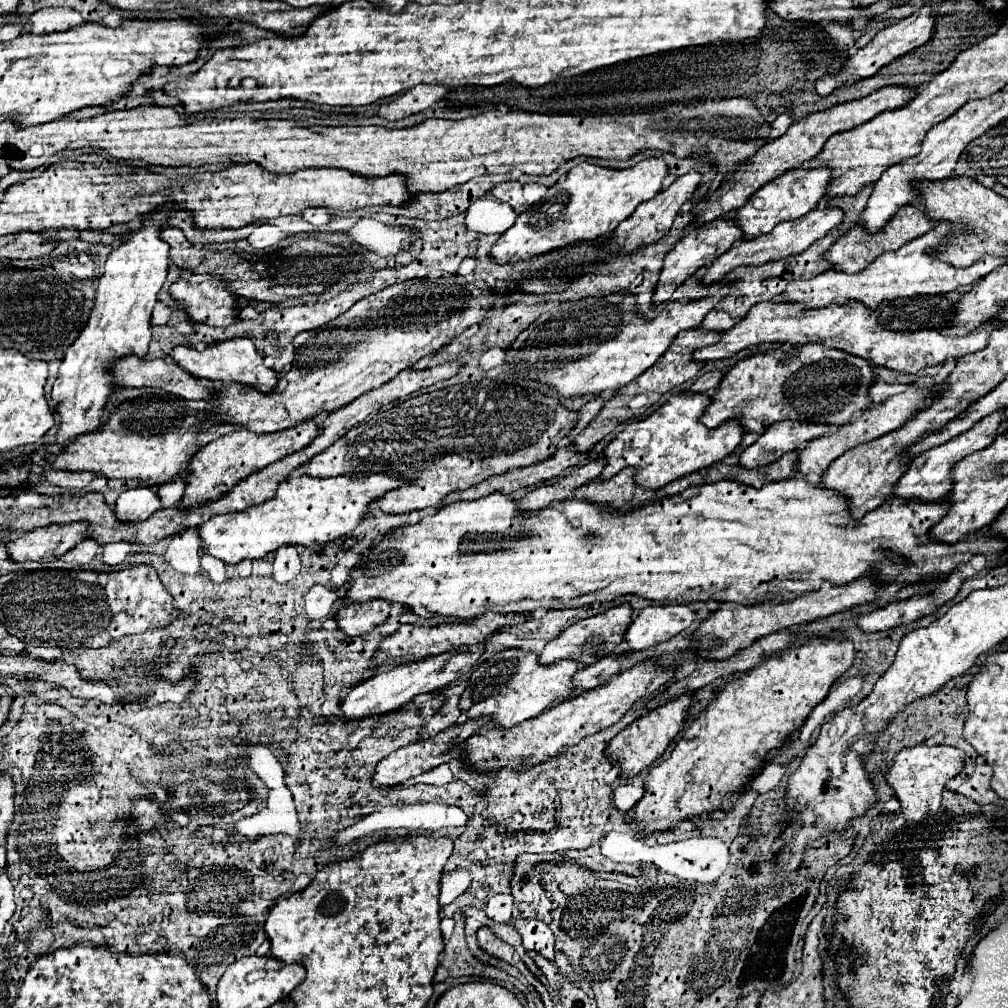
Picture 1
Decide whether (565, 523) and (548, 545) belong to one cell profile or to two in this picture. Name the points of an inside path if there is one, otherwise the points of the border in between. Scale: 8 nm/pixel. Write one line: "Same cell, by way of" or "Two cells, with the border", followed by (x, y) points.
Same cell, by way of (557, 534)

